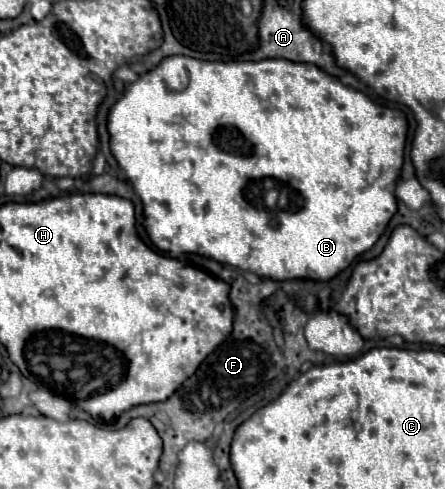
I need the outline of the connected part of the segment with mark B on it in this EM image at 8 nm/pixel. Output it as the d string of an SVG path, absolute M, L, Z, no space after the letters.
M172 55L164 59L156 69L148 71L138 81L126 87L124 97L108 113L108 131L110 149L120 169L126 173L134 191L144 203L148 235L160 251L170 255L196 253L274 281L330 281L338 273L342 273L358 255L374 247L374 243L384 235L390 219L398 211L396 183L404 165L404 147L408 135L406 115L400 109L390 109L374 103L364 93L340 83L336 77L326 75L326 71L310 63L290 63L286 59L264 59L256 63L212 63L184 55Z

